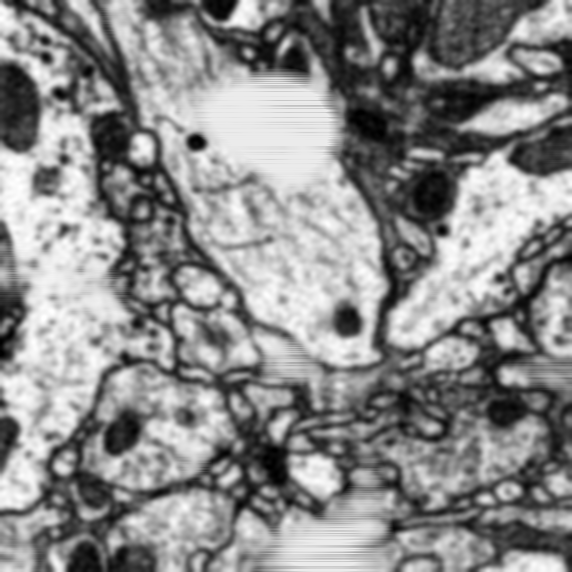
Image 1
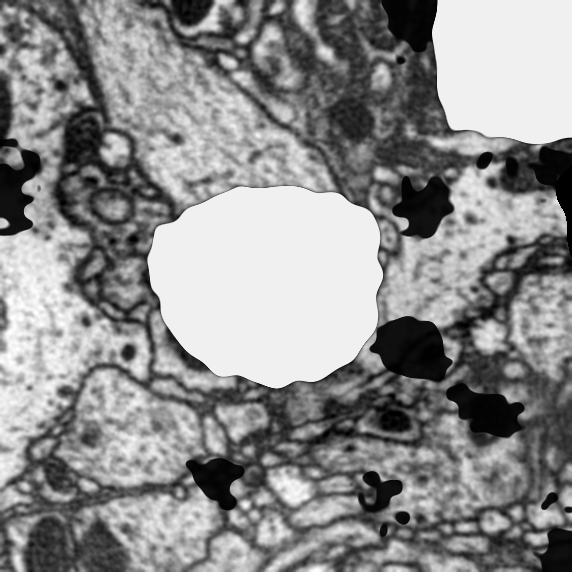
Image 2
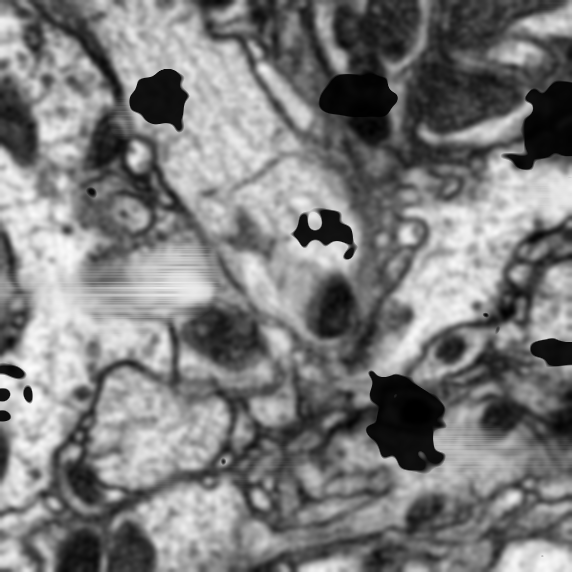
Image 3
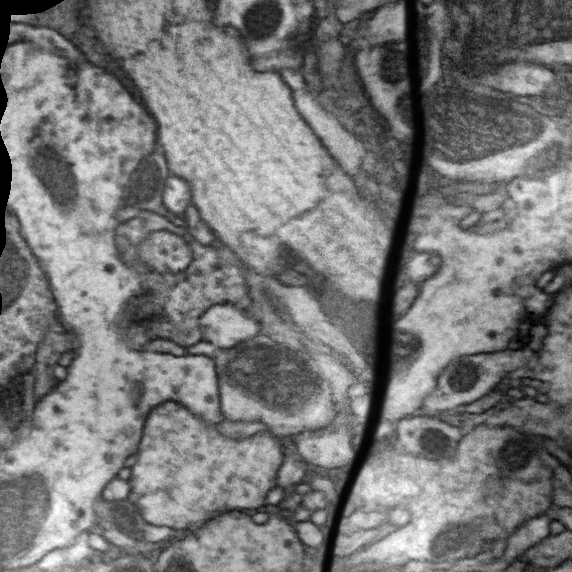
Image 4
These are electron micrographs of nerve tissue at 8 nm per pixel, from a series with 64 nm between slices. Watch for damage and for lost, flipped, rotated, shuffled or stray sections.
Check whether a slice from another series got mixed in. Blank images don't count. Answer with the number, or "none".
none

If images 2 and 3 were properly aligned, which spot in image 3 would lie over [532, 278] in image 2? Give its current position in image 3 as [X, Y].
[556, 270]

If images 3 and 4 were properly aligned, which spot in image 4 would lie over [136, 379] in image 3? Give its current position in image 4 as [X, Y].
[181, 417]

